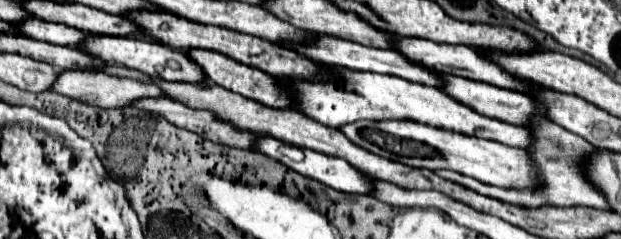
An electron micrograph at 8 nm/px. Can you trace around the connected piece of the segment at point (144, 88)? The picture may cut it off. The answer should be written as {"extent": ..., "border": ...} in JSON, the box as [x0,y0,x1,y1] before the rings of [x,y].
{"extent":[53,70,167,108],"border":[[[69,70],[69,72],[61,72],[61,80],[57,80],[57,88],[53,88],[55,92],[81,100],[85,104],[93,104],[99,108],[127,108],[137,100],[143,98],[161,98],[167,96],[157,84],[153,82],[141,82],[141,80],[133,80],[133,78],[119,78],[119,76],[111,76],[105,72],[81,72],[81,70]]]}

